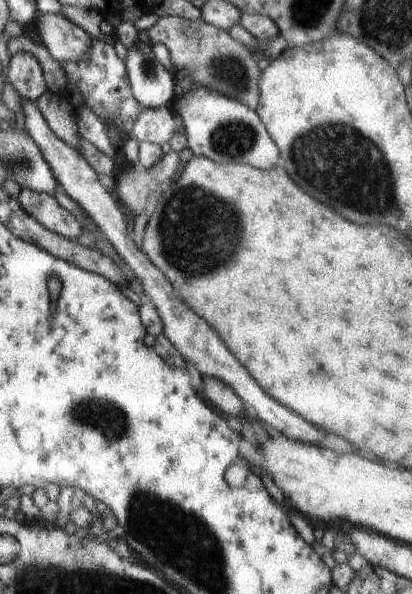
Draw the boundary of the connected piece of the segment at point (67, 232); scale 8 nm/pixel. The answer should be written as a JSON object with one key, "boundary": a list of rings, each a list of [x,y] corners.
{"boundary":[[[25,187],[17,200],[23,210],[47,230],[71,240],[76,240],[82,234],[82,226],[77,223],[77,219],[61,207],[53,195]]]}

